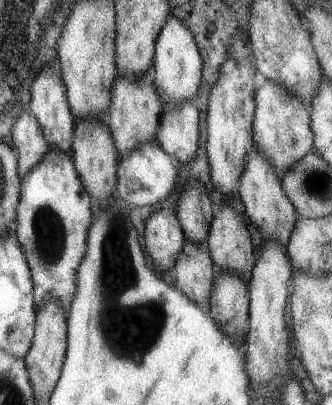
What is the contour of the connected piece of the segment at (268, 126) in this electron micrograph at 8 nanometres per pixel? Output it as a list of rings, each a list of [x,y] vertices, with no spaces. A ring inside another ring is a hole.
[[[266,80],[264,86],[255,91],[255,113],[253,116],[253,140],[256,148],[264,152],[276,174],[282,178],[290,166],[300,162],[313,150],[314,133],[311,127],[311,111],[300,99],[294,98],[290,90],[274,80]]]

